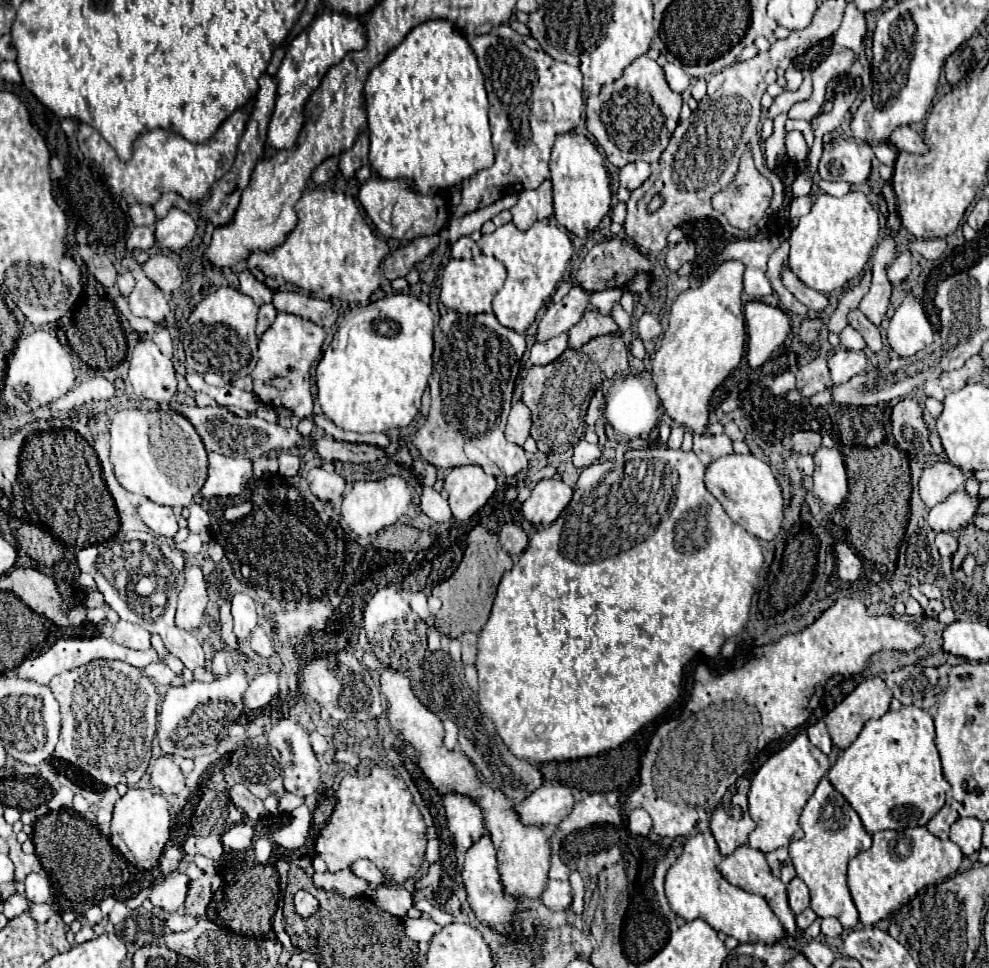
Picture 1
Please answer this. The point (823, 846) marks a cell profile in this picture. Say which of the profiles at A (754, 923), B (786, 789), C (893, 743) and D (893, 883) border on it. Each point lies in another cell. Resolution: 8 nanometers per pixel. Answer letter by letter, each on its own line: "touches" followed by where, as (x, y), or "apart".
A: apart
B: touches (800, 814)
C: touches (849, 804)
D: touches (847, 883)

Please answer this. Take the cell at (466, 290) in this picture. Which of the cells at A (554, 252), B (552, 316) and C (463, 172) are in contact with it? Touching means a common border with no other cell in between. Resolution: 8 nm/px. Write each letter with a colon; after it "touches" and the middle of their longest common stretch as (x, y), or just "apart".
A: touches (505, 277)
B: apart
C: apart

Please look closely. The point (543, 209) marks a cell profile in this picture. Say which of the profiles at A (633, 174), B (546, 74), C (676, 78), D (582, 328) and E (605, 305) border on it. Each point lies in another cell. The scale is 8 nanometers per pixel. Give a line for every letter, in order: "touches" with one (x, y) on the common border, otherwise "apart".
A: apart
B: touches (535, 187)
C: apart
D: apart
E: apart

